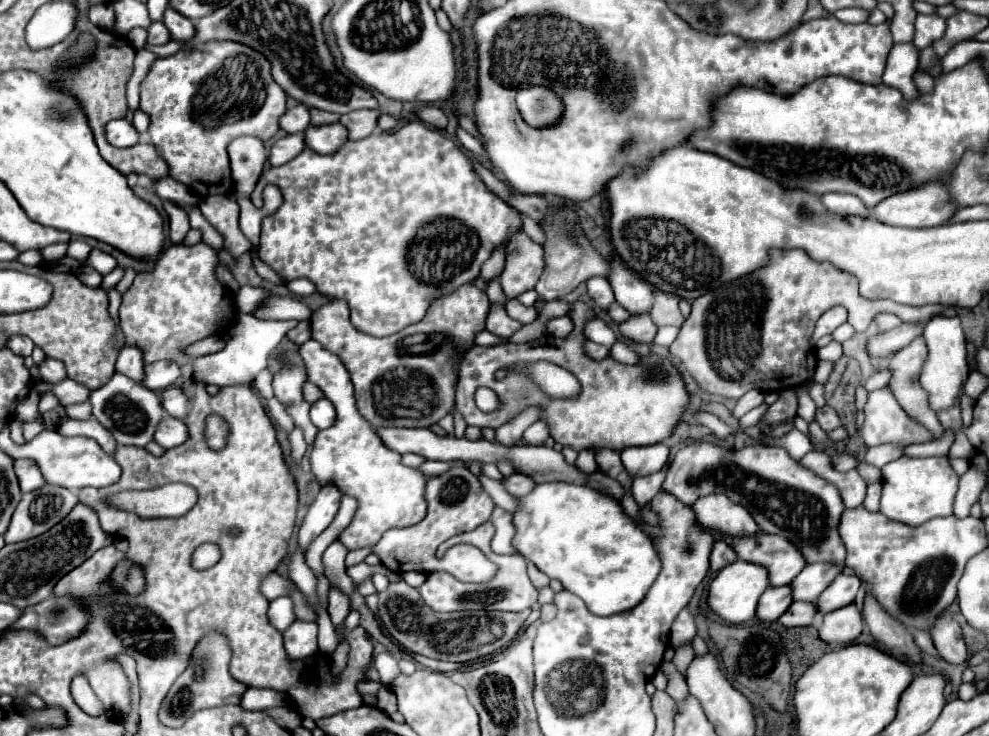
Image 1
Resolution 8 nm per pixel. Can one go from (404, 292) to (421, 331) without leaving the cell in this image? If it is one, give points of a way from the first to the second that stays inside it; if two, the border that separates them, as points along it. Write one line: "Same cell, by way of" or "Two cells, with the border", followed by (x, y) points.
Two cells, with the border (362, 332), (376, 338), (393, 336), (410, 326), (410, 324), (415, 324), (422, 320), (434, 298), (451, 294), (461, 286)

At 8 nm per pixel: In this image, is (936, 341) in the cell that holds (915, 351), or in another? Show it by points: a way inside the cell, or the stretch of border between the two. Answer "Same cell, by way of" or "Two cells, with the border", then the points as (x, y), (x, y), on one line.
Two cells, with the border (923, 337), (926, 341), (928, 355), (919, 375), (919, 383), (927, 392), (930, 408), (937, 413)

